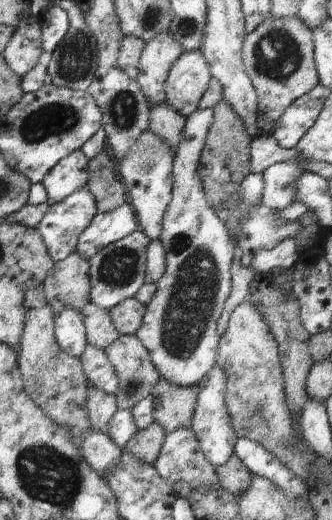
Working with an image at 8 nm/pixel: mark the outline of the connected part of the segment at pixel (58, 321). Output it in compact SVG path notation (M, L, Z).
M65 309L56 314L53 320L58 345L66 353L79 358L89 344L80 311Z

